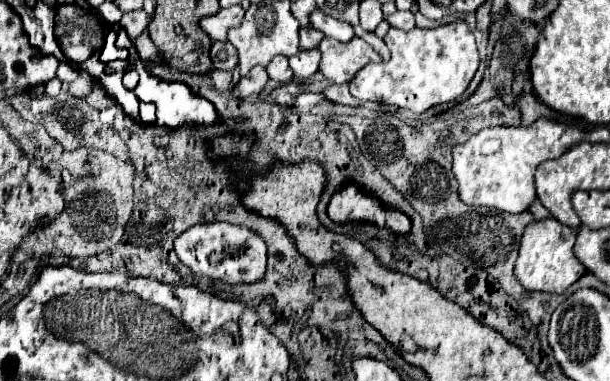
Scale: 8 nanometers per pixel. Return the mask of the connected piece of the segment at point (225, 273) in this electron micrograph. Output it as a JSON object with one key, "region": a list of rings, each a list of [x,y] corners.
{"region":[[[228,222],[198,224],[188,228],[174,240],[174,252],[192,272],[228,284],[256,282],[266,270],[266,242],[250,228],[234,226]]]}

